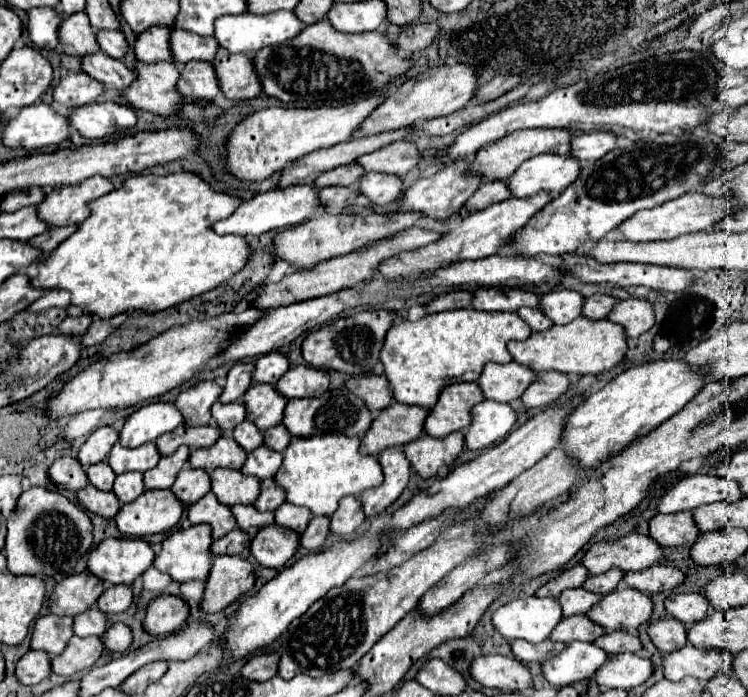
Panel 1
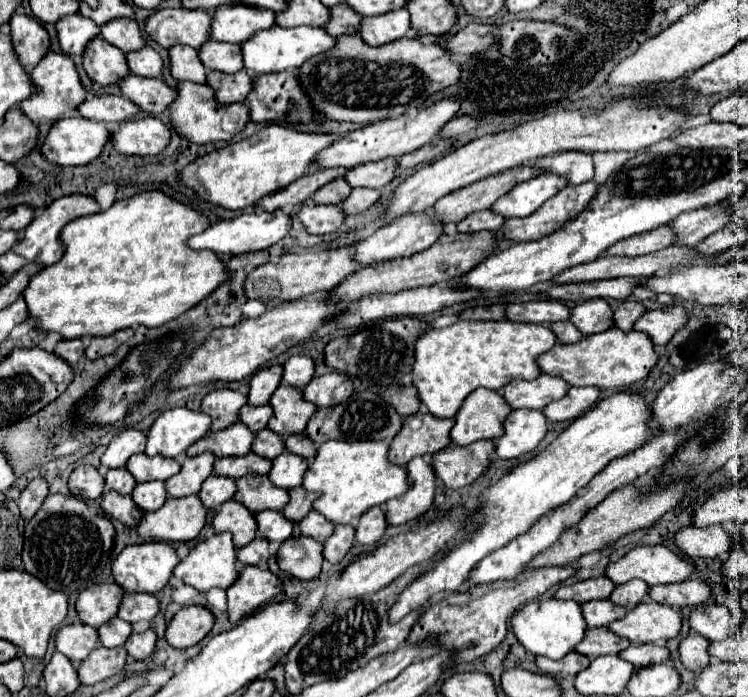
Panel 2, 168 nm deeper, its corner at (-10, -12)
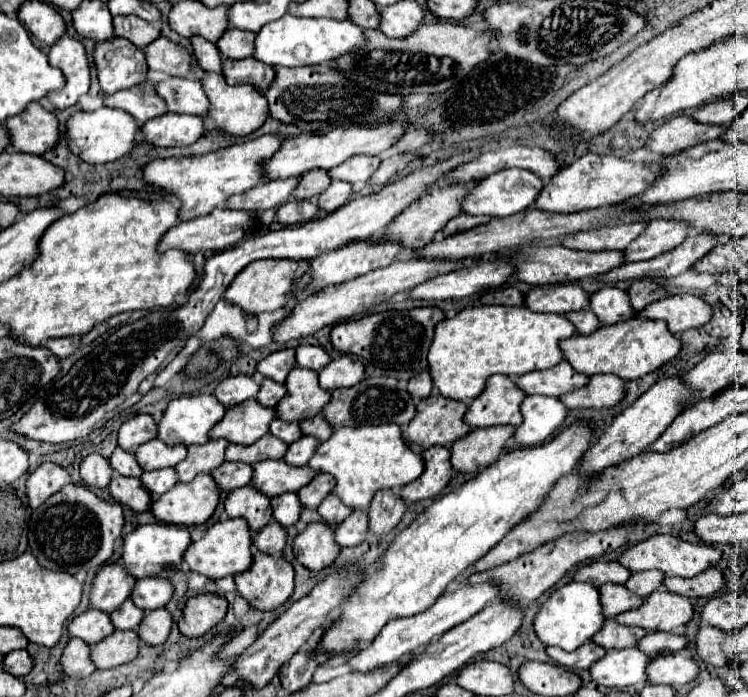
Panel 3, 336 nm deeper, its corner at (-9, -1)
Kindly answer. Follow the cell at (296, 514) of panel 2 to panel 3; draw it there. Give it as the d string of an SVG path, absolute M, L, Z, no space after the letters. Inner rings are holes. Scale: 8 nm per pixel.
M320 473L318 477L314 477L308 485L304 485L298 491L298 499L304 507L316 509L320 505L320 501L330 493L332 487L334 487L334 477L330 477L326 473Z

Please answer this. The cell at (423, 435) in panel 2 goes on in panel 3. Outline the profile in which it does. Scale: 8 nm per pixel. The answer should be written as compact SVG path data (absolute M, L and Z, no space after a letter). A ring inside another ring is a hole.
M442 395L426 397L416 405L416 417L406 427L402 427L402 439L408 443L408 447L414 453L422 453L424 449L428 449L432 445L450 447L454 443L454 439L460 439L470 431L470 427L462 421L464 411L466 411L466 403L462 403L462 401L446 399Z

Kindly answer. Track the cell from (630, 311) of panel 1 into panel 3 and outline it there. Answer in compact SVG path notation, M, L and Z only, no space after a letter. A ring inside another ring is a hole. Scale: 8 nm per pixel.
M678 293L678 295L668 295L666 299L650 303L638 315L644 319L662 319L666 321L670 333L678 335L686 329L700 327L706 321L710 321L712 309L696 295Z

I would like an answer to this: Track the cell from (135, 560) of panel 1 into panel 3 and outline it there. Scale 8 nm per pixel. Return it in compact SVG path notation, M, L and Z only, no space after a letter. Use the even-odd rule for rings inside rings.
M162 523L140 525L138 529L134 529L124 537L124 545L122 545L124 569L134 579L142 579L142 577L168 579L180 569L182 553L186 551L188 545L190 545L190 533L186 527L174 527L174 525L162 525Z

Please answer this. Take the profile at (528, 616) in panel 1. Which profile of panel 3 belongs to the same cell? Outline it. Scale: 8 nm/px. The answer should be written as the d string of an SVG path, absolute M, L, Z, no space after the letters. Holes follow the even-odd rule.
M568 583L550 593L550 597L540 605L534 617L534 633L544 645L558 645L564 651L574 651L602 627L604 615L598 599L598 589L586 583Z

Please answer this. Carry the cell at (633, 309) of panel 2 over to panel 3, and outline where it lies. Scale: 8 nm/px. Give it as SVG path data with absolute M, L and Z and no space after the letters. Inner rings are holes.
M642 279L642 281L632 281L632 285L628 289L628 295L630 295L632 309L636 313L640 313L646 305L650 305L650 303L666 297L666 291L658 283Z

